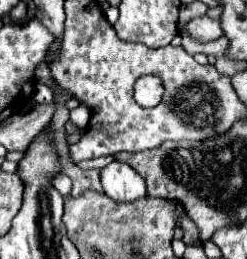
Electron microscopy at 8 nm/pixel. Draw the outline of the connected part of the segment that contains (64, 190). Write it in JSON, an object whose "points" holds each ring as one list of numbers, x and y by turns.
{"points":[[58,174,56,178,52,180,52,184,54,184,54,187,63,195,63,196,69,196,70,192,72,190,72,181,71,179,64,175,64,174]]}

